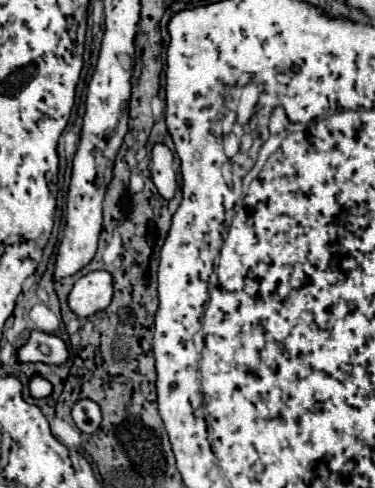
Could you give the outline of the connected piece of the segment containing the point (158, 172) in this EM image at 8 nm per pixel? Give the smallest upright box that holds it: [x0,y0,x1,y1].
[151,144,177,200]

